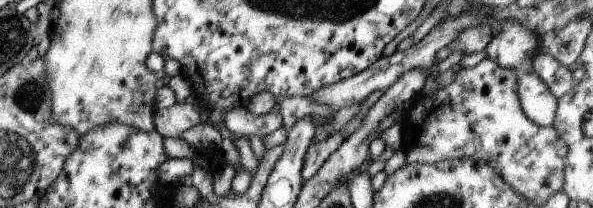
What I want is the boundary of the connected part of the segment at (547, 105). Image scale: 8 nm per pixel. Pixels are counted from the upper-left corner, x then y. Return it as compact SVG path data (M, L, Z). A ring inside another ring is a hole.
M533 71L517 74L517 98L529 120L539 126L553 126L557 100Z

